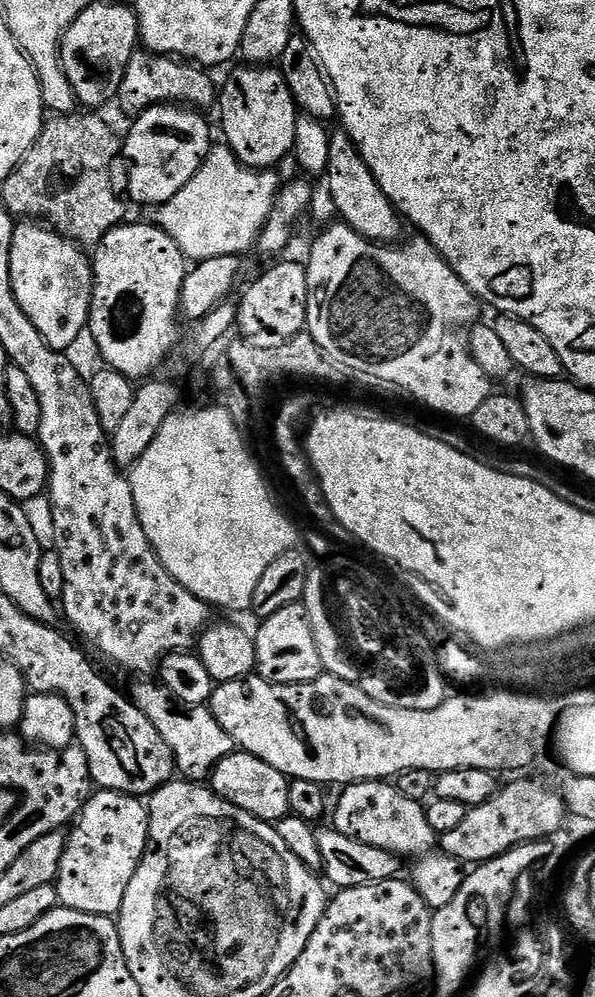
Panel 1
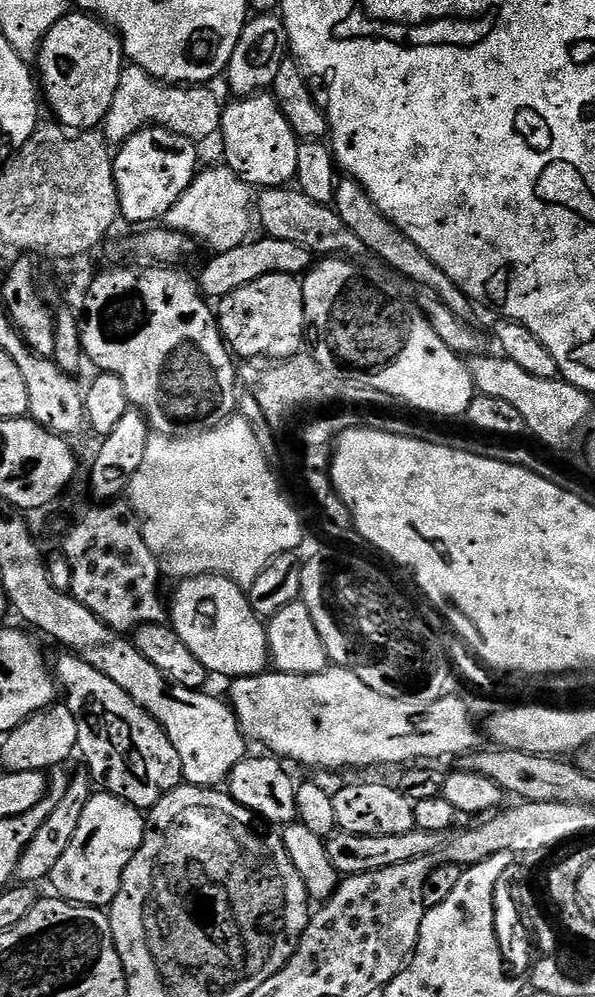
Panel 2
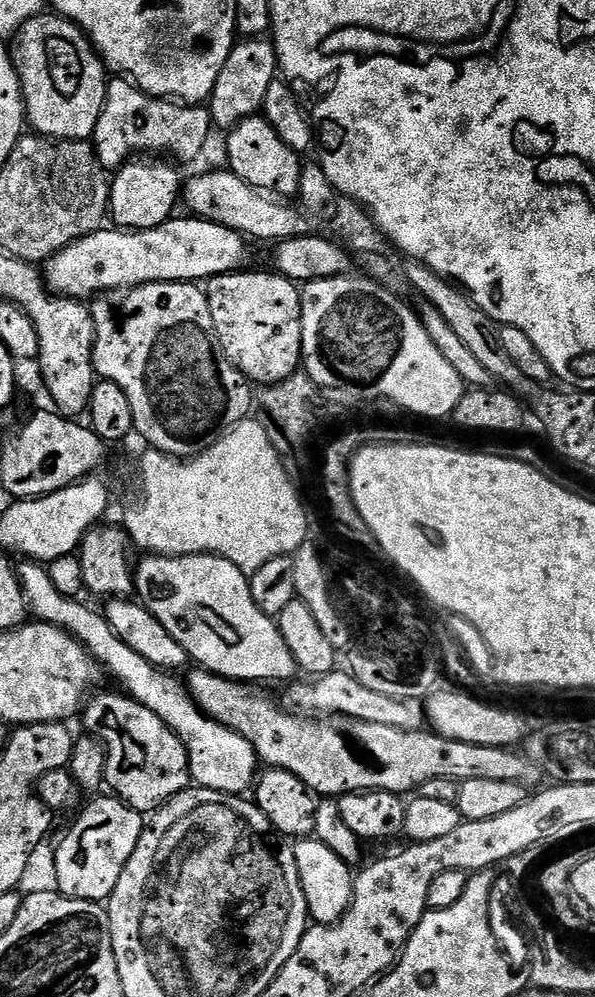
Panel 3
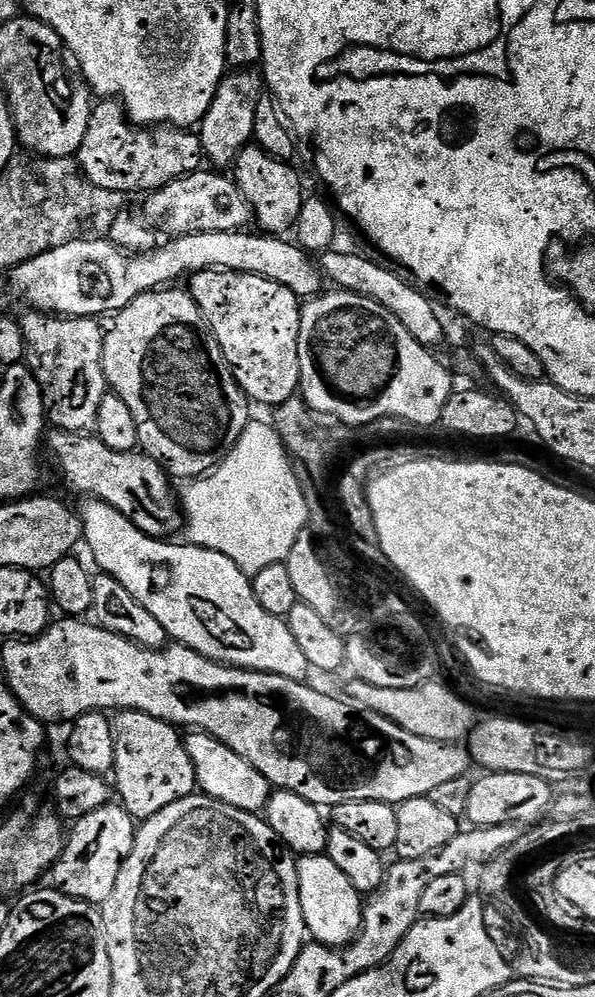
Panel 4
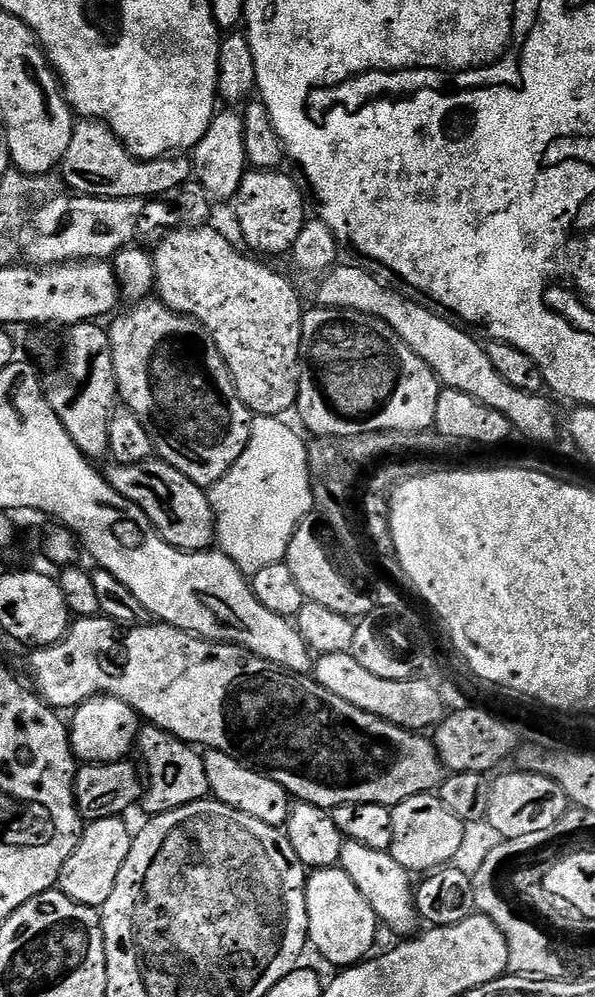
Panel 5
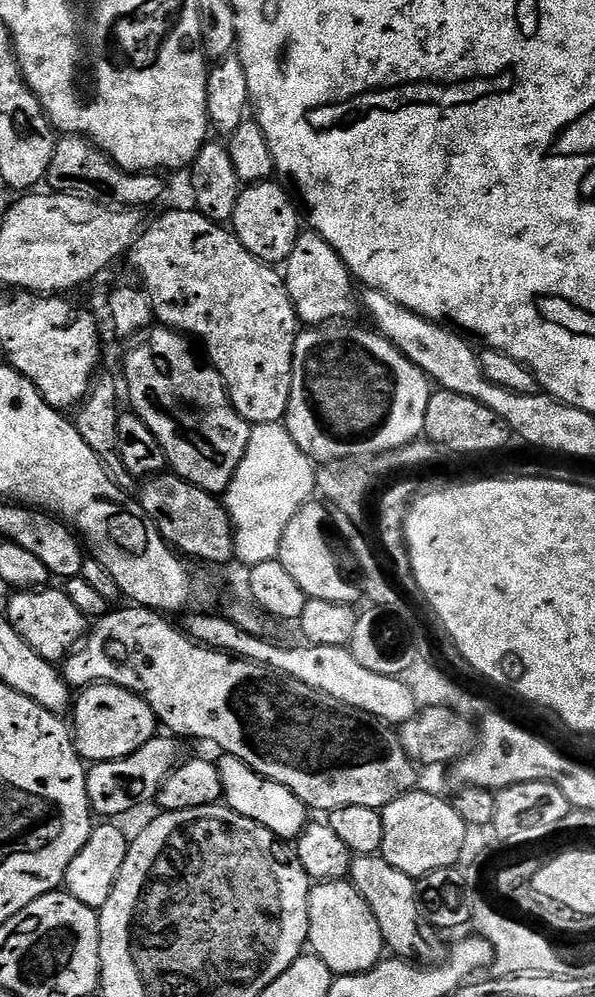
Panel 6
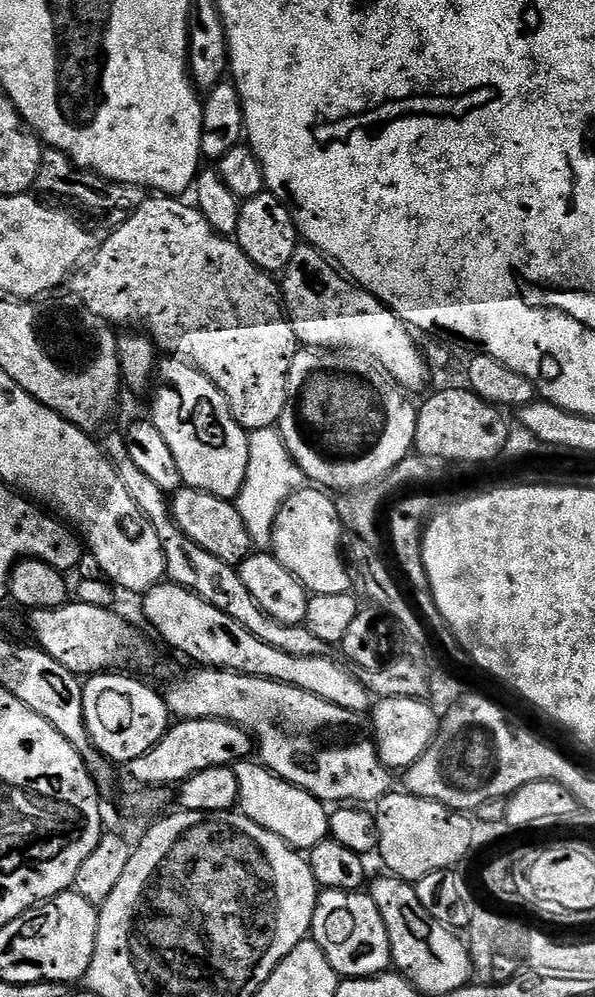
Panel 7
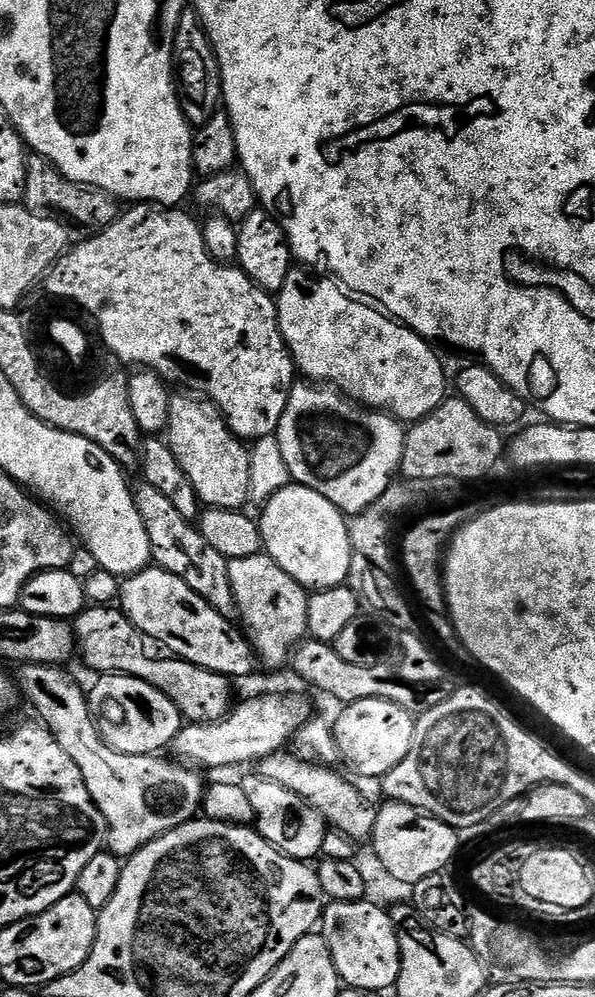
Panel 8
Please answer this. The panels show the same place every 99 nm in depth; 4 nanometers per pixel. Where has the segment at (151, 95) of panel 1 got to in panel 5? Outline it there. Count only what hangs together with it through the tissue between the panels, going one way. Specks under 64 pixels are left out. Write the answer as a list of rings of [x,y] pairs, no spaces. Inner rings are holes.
[[[87,118],[77,119],[73,123],[70,146],[66,146],[66,154],[60,163],[58,176],[61,176],[73,188],[73,193],[82,196],[97,196],[107,200],[138,198],[145,202],[167,197],[168,193],[175,192],[176,189],[193,179],[192,161],[187,155],[169,154],[159,156],[157,160],[137,160],[135,156],[128,153],[128,147],[108,129],[106,124],[102,123],[101,120]]]

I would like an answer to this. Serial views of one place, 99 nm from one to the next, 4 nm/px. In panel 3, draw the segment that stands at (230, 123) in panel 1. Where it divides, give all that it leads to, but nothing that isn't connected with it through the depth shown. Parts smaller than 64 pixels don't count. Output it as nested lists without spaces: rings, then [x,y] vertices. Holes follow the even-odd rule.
[[[252,115],[241,121],[227,136],[227,167],[235,176],[264,194],[275,194],[280,198],[292,198],[297,195],[302,167],[301,153],[290,150],[290,146],[286,146],[286,142],[282,142],[282,138],[274,134],[270,122],[266,122],[263,115]]]

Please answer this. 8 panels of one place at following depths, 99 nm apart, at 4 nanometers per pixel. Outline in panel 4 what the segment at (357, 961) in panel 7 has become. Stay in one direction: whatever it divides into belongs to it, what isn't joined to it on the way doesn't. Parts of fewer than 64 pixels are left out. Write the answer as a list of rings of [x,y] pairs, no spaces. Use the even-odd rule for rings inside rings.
[[[326,854],[300,856],[296,873],[307,935],[315,943],[324,944],[328,948],[343,948],[360,933],[364,913],[362,894]]]

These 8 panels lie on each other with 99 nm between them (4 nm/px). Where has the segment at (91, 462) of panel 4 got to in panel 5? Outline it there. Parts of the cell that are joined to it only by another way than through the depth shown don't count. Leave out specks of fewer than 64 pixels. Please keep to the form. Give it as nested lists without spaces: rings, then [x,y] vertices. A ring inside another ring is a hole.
[[[159,458],[137,464],[113,463],[111,467],[112,469],[106,472],[110,486],[114,490],[118,490],[118,494],[122,494],[122,498],[134,502],[134,506],[138,506],[138,510],[142,510],[142,514],[146,514],[146,518],[152,523],[157,534],[167,544],[174,546],[180,552],[207,552],[213,547],[216,538],[216,516],[212,513],[212,503],[208,500],[208,492],[194,482],[190,482],[190,478],[186,478],[186,474],[174,470],[174,466],[164,463]]]

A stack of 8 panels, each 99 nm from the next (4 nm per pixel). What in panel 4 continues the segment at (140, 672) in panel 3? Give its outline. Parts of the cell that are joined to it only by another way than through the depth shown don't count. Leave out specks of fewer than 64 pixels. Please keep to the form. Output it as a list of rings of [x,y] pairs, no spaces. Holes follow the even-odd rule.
[[[189,731],[186,736],[190,762],[196,771],[199,791],[205,796],[226,802],[226,806],[238,806],[238,810],[263,813],[268,806],[268,799],[273,794],[273,787],[261,772],[254,770],[246,758],[234,754],[230,746],[218,742],[218,738],[205,732]]]

